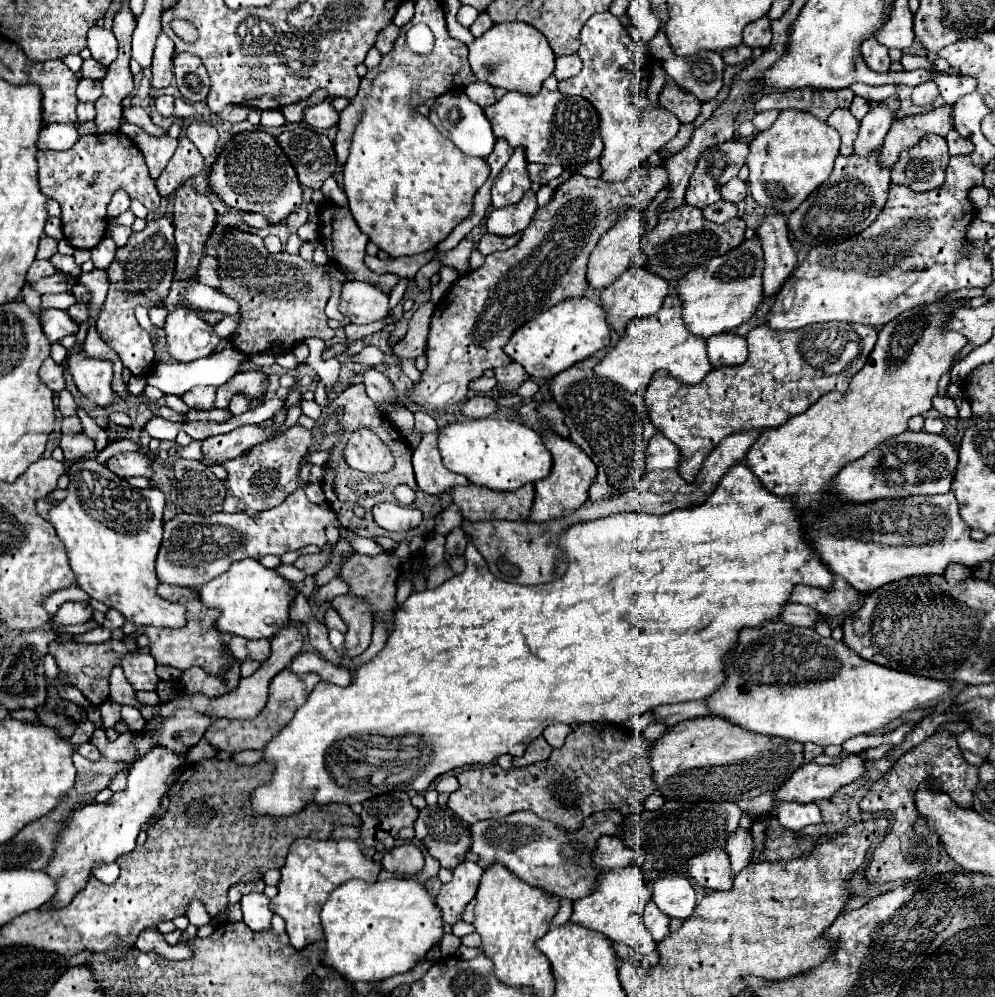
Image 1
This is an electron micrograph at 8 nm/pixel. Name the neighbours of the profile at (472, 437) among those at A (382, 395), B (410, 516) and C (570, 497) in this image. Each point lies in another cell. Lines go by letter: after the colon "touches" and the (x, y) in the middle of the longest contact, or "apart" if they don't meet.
A: apart
B: apart
C: touches (550, 455)

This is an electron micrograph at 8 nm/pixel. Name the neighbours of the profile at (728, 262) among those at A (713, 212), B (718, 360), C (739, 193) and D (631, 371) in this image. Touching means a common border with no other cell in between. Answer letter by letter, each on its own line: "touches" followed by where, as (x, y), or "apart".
A: apart
B: touches (718, 334)
C: apart
D: touches (684, 320)

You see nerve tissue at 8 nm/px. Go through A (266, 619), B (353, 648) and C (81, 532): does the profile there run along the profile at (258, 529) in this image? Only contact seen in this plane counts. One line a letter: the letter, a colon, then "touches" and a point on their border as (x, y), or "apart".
A: touches (228, 569)
B: apart
C: touches (157, 554)

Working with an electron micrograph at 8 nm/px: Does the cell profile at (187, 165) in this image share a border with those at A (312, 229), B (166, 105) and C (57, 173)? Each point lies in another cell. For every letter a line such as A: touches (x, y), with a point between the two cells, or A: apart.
A: apart
B: apart
C: touches (157, 189)

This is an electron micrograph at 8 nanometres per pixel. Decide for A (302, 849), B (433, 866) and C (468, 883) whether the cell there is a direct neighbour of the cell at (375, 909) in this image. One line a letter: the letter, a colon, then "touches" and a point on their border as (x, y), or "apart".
A: touches (330, 894)
B: touches (416, 880)
C: touches (440, 909)

